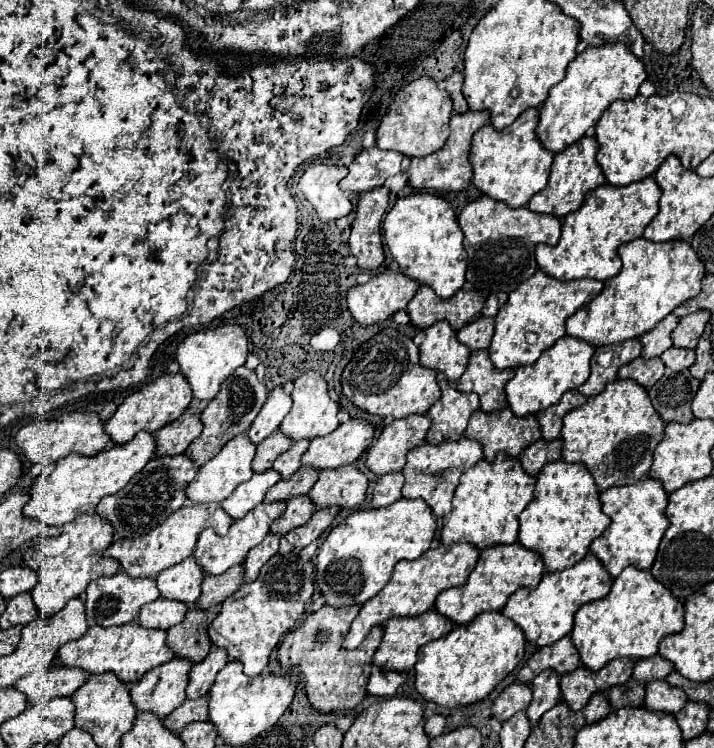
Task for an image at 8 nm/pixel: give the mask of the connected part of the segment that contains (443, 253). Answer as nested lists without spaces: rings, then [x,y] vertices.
[[[418,192],[404,198],[398,198],[392,210],[384,218],[384,242],[390,248],[390,254],[398,262],[400,270],[428,284],[440,298],[450,298],[466,282],[466,250],[462,246],[464,234],[458,226],[458,218],[452,206],[430,192]]]

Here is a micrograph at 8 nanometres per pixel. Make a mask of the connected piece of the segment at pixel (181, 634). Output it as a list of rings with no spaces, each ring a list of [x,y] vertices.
[[[190,606],[184,622],[168,630],[166,644],[174,650],[176,656],[188,658],[192,662],[204,660],[204,656],[212,648],[212,642],[208,638],[208,626],[212,624],[216,612],[218,610],[202,610],[202,608]]]

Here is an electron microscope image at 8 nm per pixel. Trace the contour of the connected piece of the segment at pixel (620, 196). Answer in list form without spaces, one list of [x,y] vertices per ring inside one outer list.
[[[652,176],[626,186],[598,186],[586,194],[580,210],[562,218],[562,236],[556,246],[536,246],[538,266],[558,280],[594,278],[604,282],[616,276],[622,268],[622,260],[618,256],[620,244],[642,236],[648,222],[658,214],[660,196],[662,190]]]

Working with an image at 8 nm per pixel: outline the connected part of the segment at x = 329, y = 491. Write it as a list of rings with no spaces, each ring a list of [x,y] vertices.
[[[354,464],[342,466],[340,470],[322,470],[318,482],[310,490],[310,498],[316,504],[316,508],[326,508],[326,506],[340,506],[340,508],[356,508],[362,504],[368,488],[368,478],[364,472],[360,472]]]

